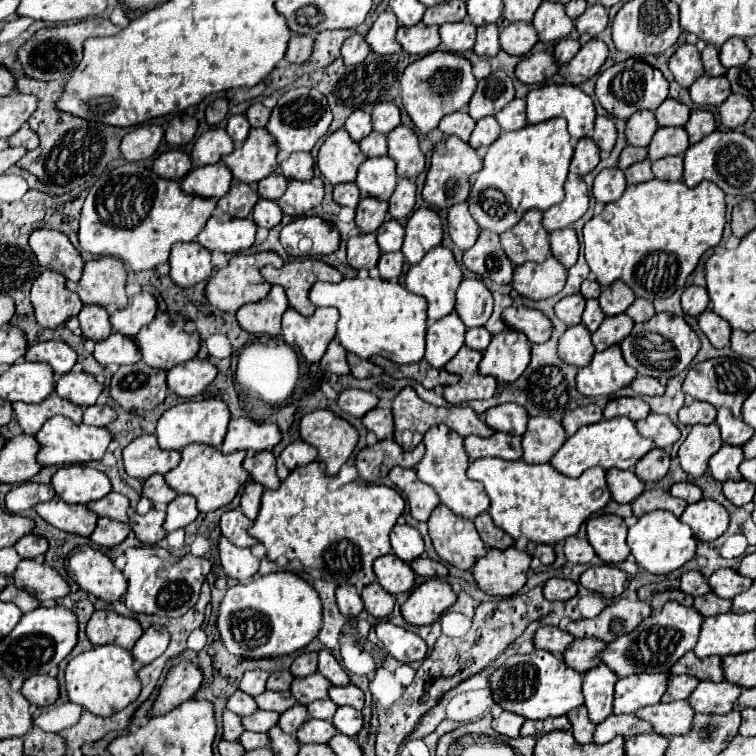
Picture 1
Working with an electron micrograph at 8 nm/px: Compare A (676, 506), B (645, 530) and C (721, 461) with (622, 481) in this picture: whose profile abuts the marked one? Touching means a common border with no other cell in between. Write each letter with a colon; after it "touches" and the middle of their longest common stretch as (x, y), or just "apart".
A: touches (637, 495)
B: apart
C: apart

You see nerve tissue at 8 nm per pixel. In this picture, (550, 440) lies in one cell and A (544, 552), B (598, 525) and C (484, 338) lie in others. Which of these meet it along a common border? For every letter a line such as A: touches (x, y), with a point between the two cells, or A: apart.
A: apart
B: apart
C: apart

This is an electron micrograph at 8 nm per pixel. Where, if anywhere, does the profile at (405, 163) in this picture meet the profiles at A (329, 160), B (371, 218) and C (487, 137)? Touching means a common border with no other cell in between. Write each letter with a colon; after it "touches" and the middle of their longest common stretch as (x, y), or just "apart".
A: apart
B: apart
C: apart

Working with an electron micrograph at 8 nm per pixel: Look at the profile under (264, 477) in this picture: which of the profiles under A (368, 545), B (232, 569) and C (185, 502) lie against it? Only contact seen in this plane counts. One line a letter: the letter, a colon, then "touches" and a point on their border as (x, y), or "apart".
A: touches (273, 489)
B: apart
C: apart

